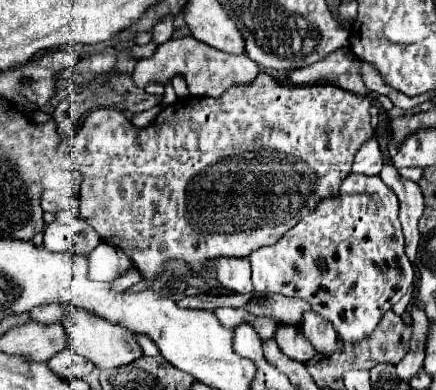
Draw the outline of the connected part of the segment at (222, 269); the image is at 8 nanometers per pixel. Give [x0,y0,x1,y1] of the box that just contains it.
[216,257,250,293]

